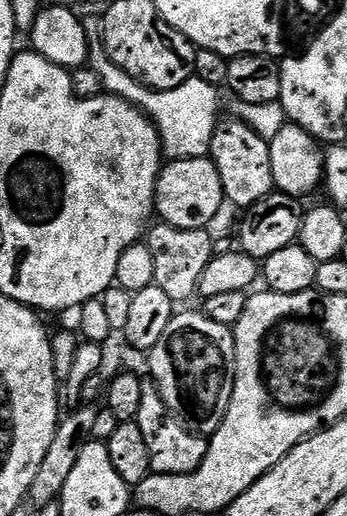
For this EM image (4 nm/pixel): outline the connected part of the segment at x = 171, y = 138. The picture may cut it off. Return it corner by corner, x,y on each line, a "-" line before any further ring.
85,18
84,28
88,34
88,63
98,73
98,77
102,77
105,92
116,95
120,99
125,99
127,103
136,104
156,124
156,131
160,135
160,149
163,158
168,161
205,158
212,150
212,138
216,132
216,124
221,122
222,119
222,114
220,115
221,88
214,84
207,84
206,81
202,81
197,77
190,78
182,85
178,85
178,89
170,89
169,91
155,91
153,87
144,87
137,79
132,79
130,73
118,69
118,65
114,65
114,61
110,61
110,57
104,48
102,23
99,18

